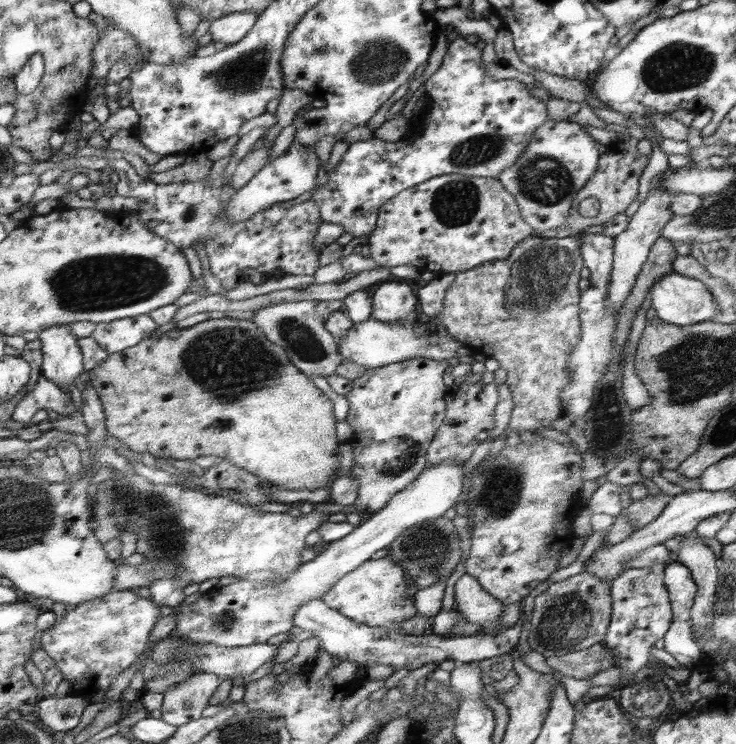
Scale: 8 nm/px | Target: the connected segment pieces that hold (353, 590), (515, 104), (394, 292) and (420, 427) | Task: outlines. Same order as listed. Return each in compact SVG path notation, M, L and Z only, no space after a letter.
M385 556L362 563L356 571L345 575L321 600L359 624L400 632L405 620L415 619L418 615L413 597L406 594L406 586L408 582L402 565Z
M465 37L456 38L454 41L450 42L448 45L448 50L443 57L442 64L432 74L430 79L424 83L424 88L426 89L425 96L428 102L426 106L426 111L422 112L422 117L416 123L412 123L412 128L414 128L414 134L416 134L413 140L407 140L407 142L390 142L386 140L381 140L380 138L372 137L370 140L349 143L348 150L341 162L336 164L336 168L332 172L327 172L328 182L326 184L318 184L312 188L314 195L311 200L314 200L316 204L320 206L321 212L323 214L324 222L331 222L332 224L338 224L344 227L344 233L350 233L355 238L364 236L364 234L370 234L374 230L374 226L378 226L378 216L379 212L382 210L384 203L388 200L394 199L399 192L406 191L408 188L415 187L417 184L426 182L431 179L435 179L436 176L443 176L448 174L458 174L463 176L482 176L483 178L498 180L499 176L502 176L507 168L510 168L517 163L517 160L526 152L527 145L531 143L531 140L535 137L535 132L538 131L540 127L546 124L546 108L544 102L536 100L534 96L530 96L526 92L526 86L514 78L506 78L506 80L494 80L492 76L486 74L486 70L482 68L482 50L480 50L476 44L468 43Z
M384 282L378 284L372 294L372 319L382 322L404 322L416 324L421 322L418 316L418 298L408 284L404 282Z
M414 357L370 368L352 382L354 386L345 396L349 411L344 422L353 430L346 442L352 446L356 458L348 473L360 482L353 504L358 513L380 512L395 494L414 483L418 474L428 466L426 448L430 440L434 440L446 412L446 386L442 378L446 366L448 362L445 360Z

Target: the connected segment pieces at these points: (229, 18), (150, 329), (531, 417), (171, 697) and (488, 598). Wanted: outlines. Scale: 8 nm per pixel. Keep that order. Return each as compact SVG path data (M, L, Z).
M234 12L211 21L209 32L214 42L233 45L250 32L258 17L258 12Z
M143 314L135 317L101 322L92 331L92 338L100 348L109 354L122 352L142 342L146 336L151 336L157 329L156 321L150 315Z
M528 236L524 239L515 249L511 252L511 255L507 259L493 260L490 263L481 264L480 267L474 267L467 271L457 273L453 283L447 288L446 296L444 296L444 302L442 302L442 314L434 320L430 320L433 324L442 323L448 334L452 335L458 342L461 342L464 346L469 346L474 352L482 353L486 358L495 358L499 362L499 366L502 370L508 373L506 378L506 384L510 387L510 392L513 396L514 408L512 416L509 422L509 428L518 432L524 432L526 430L536 430L542 428L542 426L548 426L546 422L542 420L551 420L551 422L561 416L562 412L562 400L560 396L564 388L568 387L573 380L573 372L568 368L568 360L571 360L572 351L578 346L580 339L582 338L582 314L580 308L578 308L578 300L580 300L580 290L578 290L578 280L580 280L580 268L584 266L582 264L582 258L580 258L580 252L582 250L581 238L567 237L567 238L543 238L538 236Z
M203 672L176 683L172 690L163 694L161 720L176 728L199 720L222 681L223 678L215 674Z
M465 573L454 588L454 610L461 613L468 623L482 625L482 634L500 634L501 625L497 622L503 603L485 592L471 574Z

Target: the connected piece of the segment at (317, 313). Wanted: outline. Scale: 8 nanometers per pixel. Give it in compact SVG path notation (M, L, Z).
M282 301L256 309L252 321L263 329L270 340L287 350L288 356L304 374L328 378L335 375L344 360L338 339L326 327L328 318L335 310L336 304L330 301Z

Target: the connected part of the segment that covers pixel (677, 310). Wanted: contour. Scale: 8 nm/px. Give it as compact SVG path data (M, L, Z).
M674 270L656 280L650 287L648 296L650 296L652 308L657 312L657 317L676 326L712 321L720 310L719 302L715 300L703 281L696 280L695 277L684 276L682 273L676 273Z

